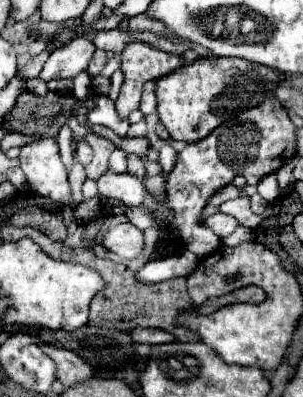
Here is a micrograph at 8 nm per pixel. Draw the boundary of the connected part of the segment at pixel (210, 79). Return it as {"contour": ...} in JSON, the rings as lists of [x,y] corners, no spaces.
{"contour":[[[206,56],[156,80],[158,116],[174,140],[196,142],[208,136],[220,122],[254,108],[272,98],[282,82],[282,74],[264,64],[252,64],[242,58]]]}

